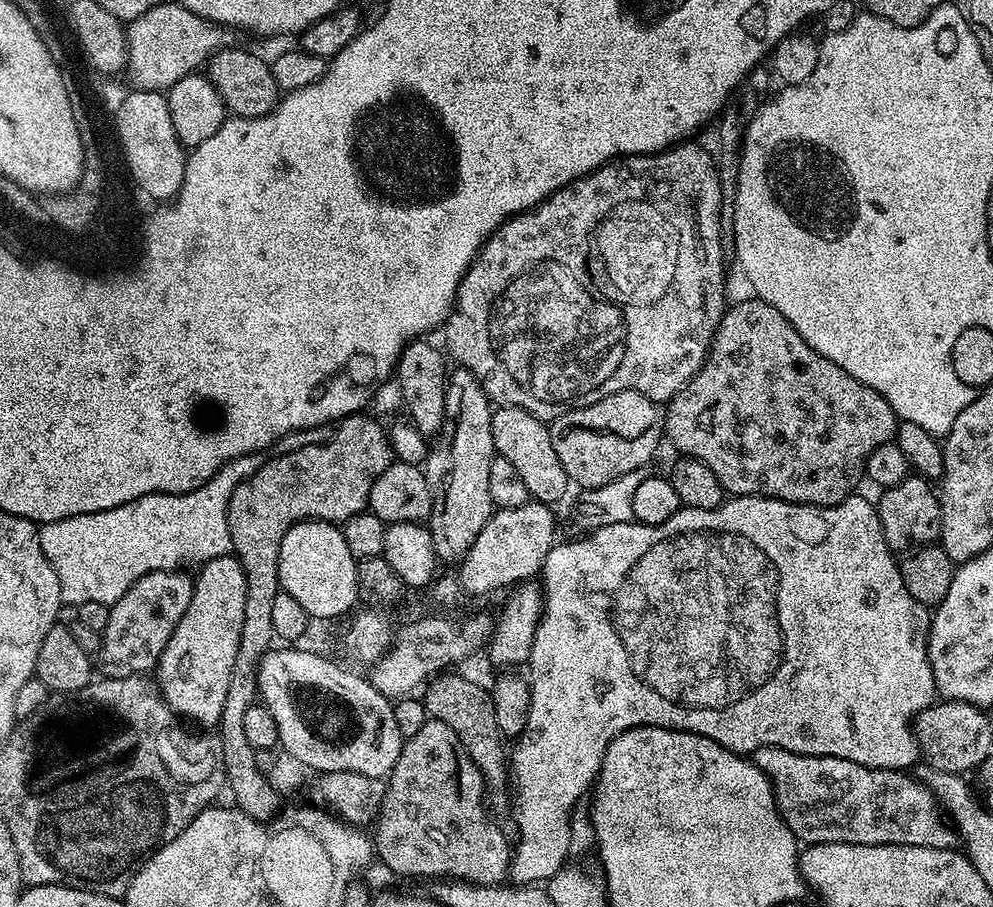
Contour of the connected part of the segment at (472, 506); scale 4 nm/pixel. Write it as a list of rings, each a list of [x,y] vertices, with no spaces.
[[[453,367],[448,374],[446,418],[422,465],[432,495],[430,527],[441,565],[459,565],[470,546],[474,546],[474,538],[482,534],[482,526],[492,517],[490,462],[497,455],[492,437],[493,411],[478,378],[470,370]]]

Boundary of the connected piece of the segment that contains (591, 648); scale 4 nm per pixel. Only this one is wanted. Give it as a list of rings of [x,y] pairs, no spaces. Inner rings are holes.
[[[853,494],[847,496],[841,504],[832,504],[828,508],[820,508],[817,504],[791,504],[785,500],[772,500],[769,496],[732,496],[725,499],[724,503],[719,504],[717,508],[710,510],[698,510],[697,508],[681,507],[680,511],[673,514],[670,518],[666,518],[666,522],[661,524],[615,524],[614,526],[602,526],[596,528],[593,532],[581,535],[581,540],[568,540],[557,542],[553,544],[550,554],[544,560],[542,569],[542,591],[544,593],[544,614],[540,617],[540,625],[536,627],[534,634],[534,642],[532,643],[532,653],[528,659],[526,668],[527,671],[532,671],[530,675],[530,687],[532,689],[532,697],[530,698],[530,710],[528,711],[528,721],[524,724],[524,733],[515,741],[516,749],[511,749],[510,752],[510,789],[512,807],[515,809],[515,814],[518,822],[518,834],[520,840],[514,845],[514,851],[510,856],[510,876],[517,885],[520,886],[540,886],[545,882],[552,879],[554,874],[558,874],[561,868],[569,863],[570,853],[568,847],[570,846],[570,822],[571,811],[576,803],[579,803],[583,798],[584,791],[593,787],[594,781],[600,774],[600,767],[604,761],[606,750],[610,746],[610,742],[618,734],[622,734],[631,728],[638,726],[658,726],[659,728],[677,728],[679,732],[693,732],[699,736],[710,738],[714,742],[718,742],[726,750],[731,752],[738,752],[741,754],[751,754],[759,750],[764,744],[770,746],[778,746],[782,750],[790,750],[798,754],[806,754],[807,756],[833,756],[834,758],[846,758],[850,762],[858,762],[862,766],[870,766],[871,768],[895,768],[897,770],[908,770],[913,767],[921,759],[920,747],[916,741],[916,735],[912,732],[912,721],[915,720],[922,710],[934,703],[937,699],[938,693],[936,691],[936,683],[934,682],[934,674],[930,670],[930,658],[928,657],[928,625],[930,623],[929,609],[922,604],[919,604],[911,594],[907,592],[906,586],[903,584],[903,578],[900,576],[900,565],[897,557],[894,555],[891,548],[889,548],[884,531],[880,525],[879,511],[868,501],[864,501],[859,496]],[[692,528],[732,528],[732,532],[744,532],[744,536],[752,536],[752,540],[756,540],[756,544],[760,544],[760,548],[764,548],[764,552],[768,552],[768,556],[772,556],[772,560],[776,560],[776,564],[780,564],[780,620],[784,620],[784,632],[788,632],[788,660],[784,660],[784,668],[780,668],[780,676],[776,676],[776,680],[772,680],[772,684],[768,684],[768,688],[764,688],[764,692],[756,692],[756,696],[752,696],[752,700],[744,700],[744,704],[736,704],[736,708],[728,708],[728,712],[684,712],[684,708],[672,708],[672,704],[664,704],[664,700],[660,700],[660,696],[652,696],[652,692],[648,692],[648,688],[644,688],[644,684],[636,684],[636,676],[632,676],[632,672],[628,672],[628,660],[624,660],[624,652],[620,652],[620,644],[616,644],[616,636],[612,636],[612,628],[608,628],[608,620],[604,620],[604,608],[608,608],[608,592],[612,592],[612,588],[616,588],[616,584],[620,584],[620,576],[624,576],[624,572],[628,572],[628,564],[632,564],[632,560],[636,560],[636,556],[640,556],[640,552],[644,552],[644,548],[648,548],[648,544],[656,544],[656,540],[664,540],[664,536],[672,536],[672,532],[692,532]]]

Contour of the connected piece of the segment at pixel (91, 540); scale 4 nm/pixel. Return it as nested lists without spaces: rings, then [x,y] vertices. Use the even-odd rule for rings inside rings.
[[[251,452],[234,458],[222,465],[205,484],[198,486],[193,492],[155,492],[134,502],[114,506],[110,510],[78,514],[62,518],[58,522],[39,525],[42,554],[46,554],[46,562],[50,562],[50,566],[54,566],[54,574],[58,574],[61,601],[65,605],[72,604],[71,606],[79,606],[82,602],[102,602],[111,606],[130,590],[130,586],[134,586],[134,582],[138,582],[138,578],[146,574],[176,570],[195,560],[203,562],[229,555],[232,552],[228,525],[230,494],[234,494],[234,490],[238,490],[238,486],[246,482],[250,474],[258,474],[265,459],[264,452]]]

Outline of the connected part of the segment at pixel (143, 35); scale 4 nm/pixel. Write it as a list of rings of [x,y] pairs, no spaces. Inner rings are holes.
[[[161,2],[146,14],[134,18],[127,25],[128,62],[126,77],[133,89],[142,92],[164,92],[172,88],[178,78],[186,78],[197,71],[215,52],[233,43],[233,29],[215,24],[212,20],[186,10],[178,2]]]

